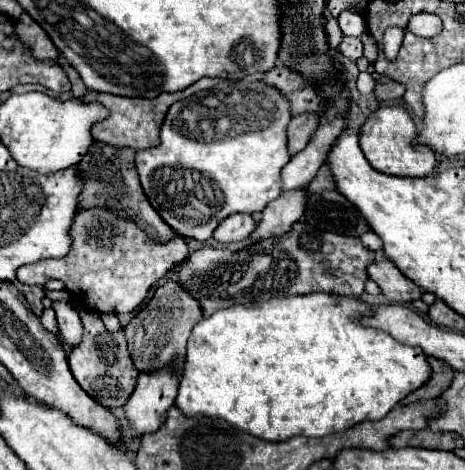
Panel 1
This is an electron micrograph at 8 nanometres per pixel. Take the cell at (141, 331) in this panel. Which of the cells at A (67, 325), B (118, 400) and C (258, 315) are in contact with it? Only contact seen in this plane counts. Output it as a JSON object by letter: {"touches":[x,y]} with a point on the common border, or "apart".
{"A":"apart","B":{"touches":[129,351]},"C":{"touches":[188,338]}}

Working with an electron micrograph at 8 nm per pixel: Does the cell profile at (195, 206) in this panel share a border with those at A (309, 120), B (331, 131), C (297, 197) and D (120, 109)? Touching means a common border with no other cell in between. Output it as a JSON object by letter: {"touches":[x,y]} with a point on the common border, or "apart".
{"A":{"touches":[286,139]},"B":{"touches":[280,176]},"C":{"touches":[270,202]},"D":{"touches":[159,128]}}

